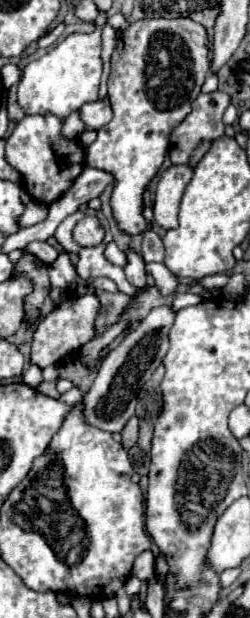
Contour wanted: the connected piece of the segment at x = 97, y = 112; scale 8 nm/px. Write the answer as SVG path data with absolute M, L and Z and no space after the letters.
M107 98L83 104L79 114L81 114L81 120L85 124L85 130L99 130L99 128L103 128L113 116L111 104L109 104Z

